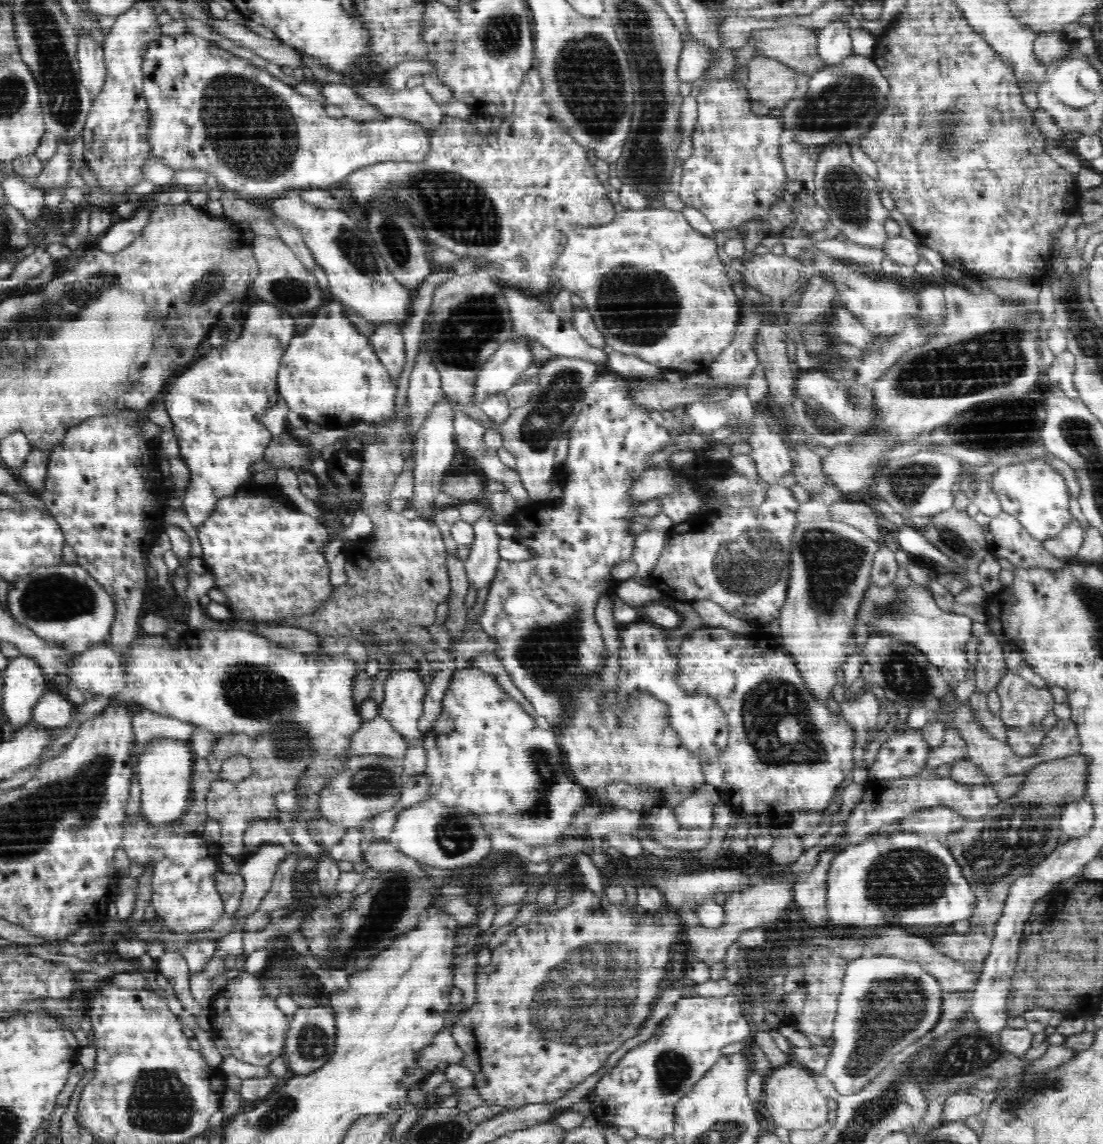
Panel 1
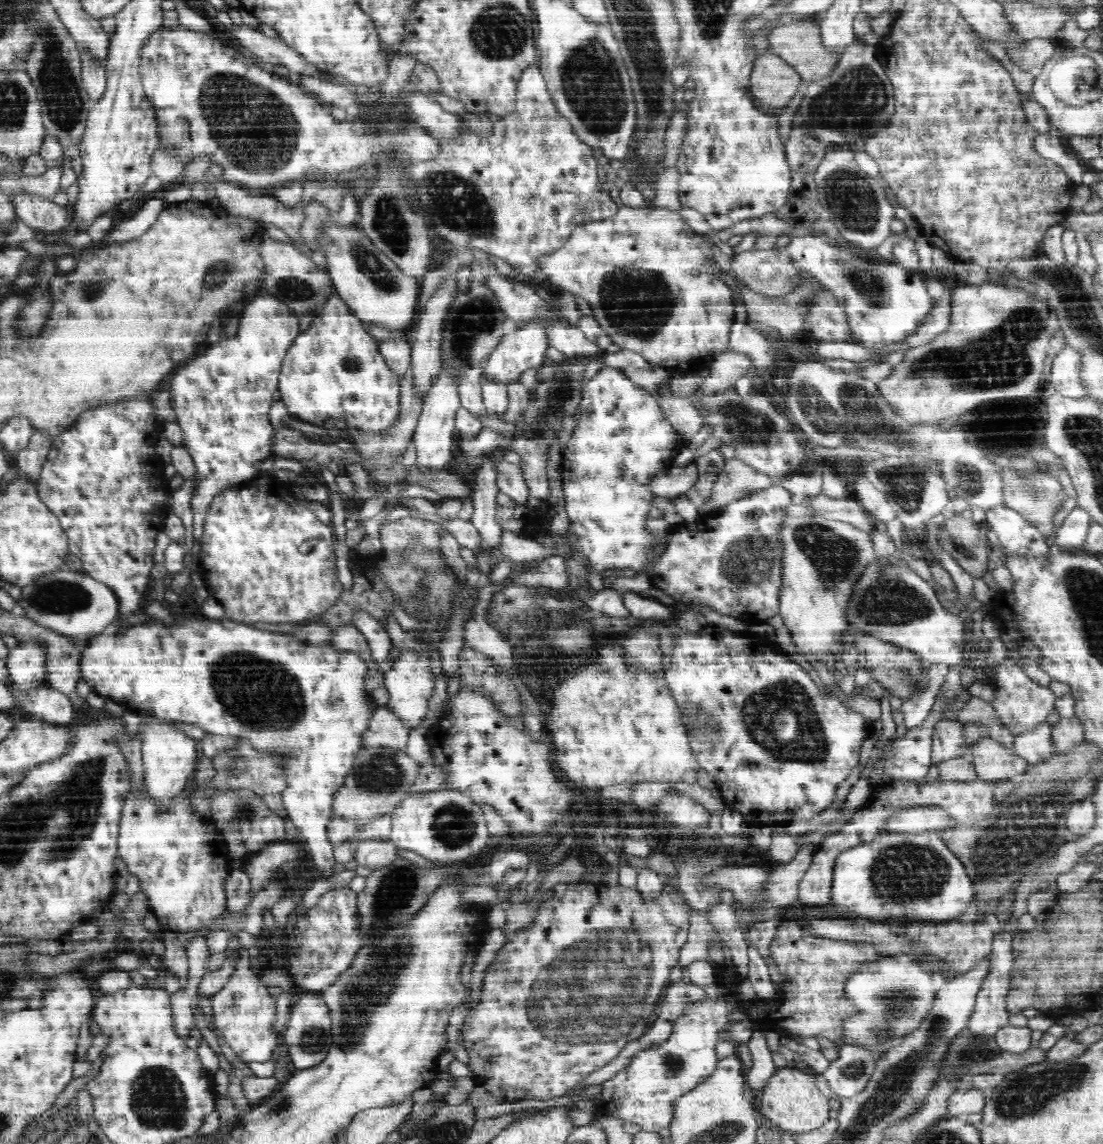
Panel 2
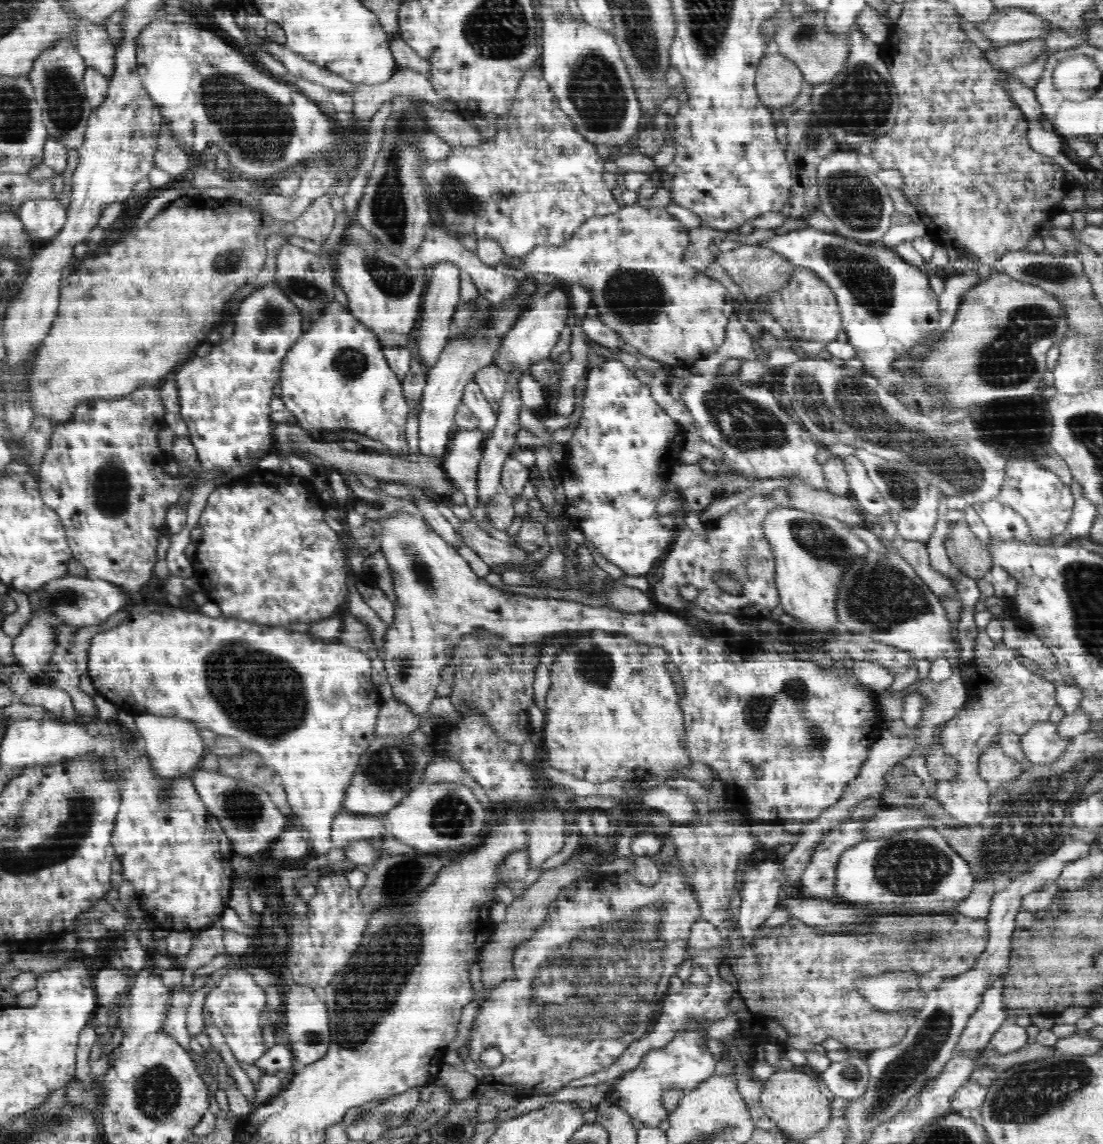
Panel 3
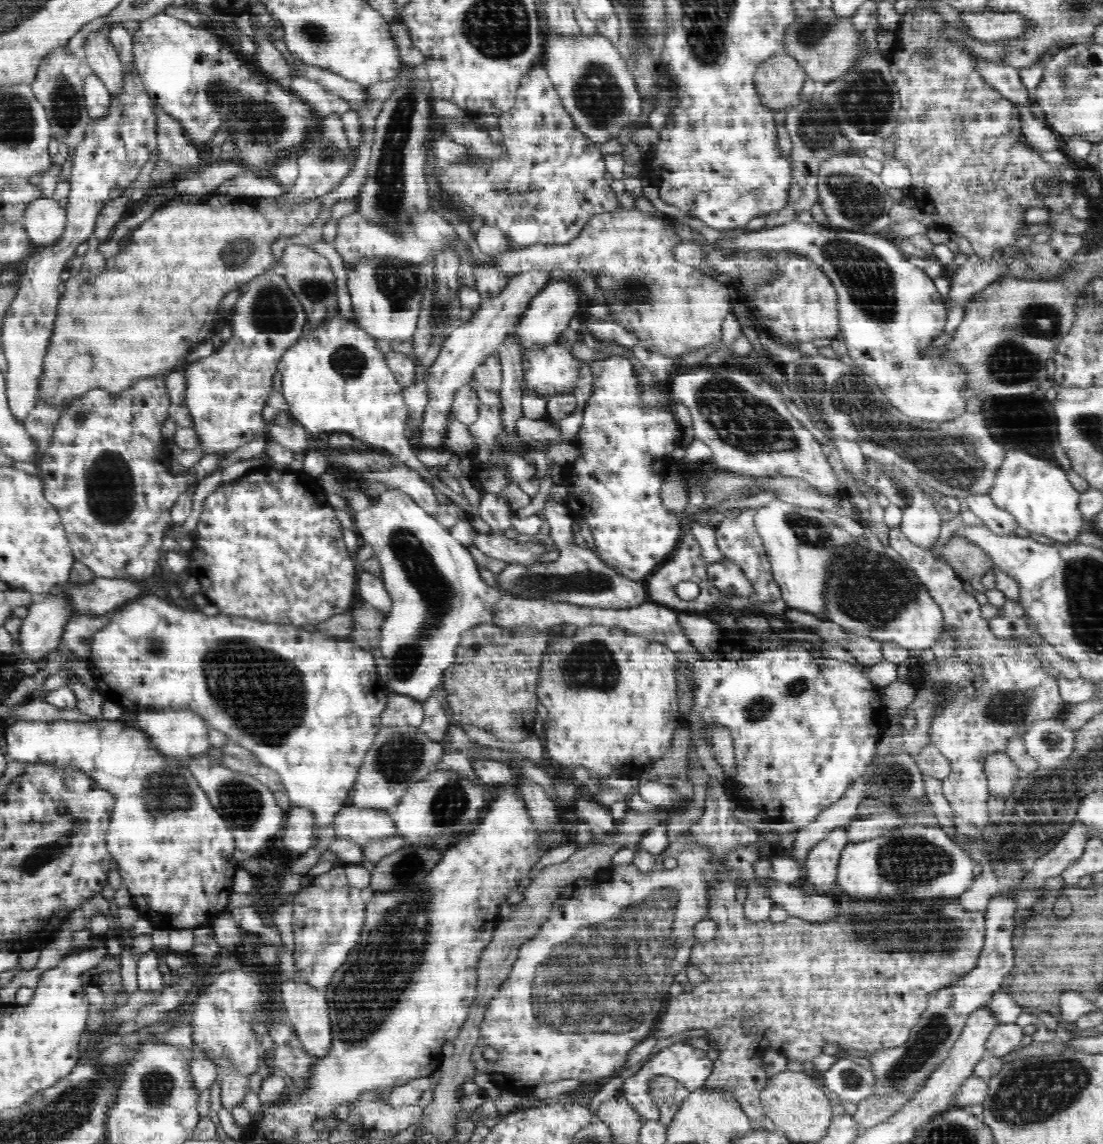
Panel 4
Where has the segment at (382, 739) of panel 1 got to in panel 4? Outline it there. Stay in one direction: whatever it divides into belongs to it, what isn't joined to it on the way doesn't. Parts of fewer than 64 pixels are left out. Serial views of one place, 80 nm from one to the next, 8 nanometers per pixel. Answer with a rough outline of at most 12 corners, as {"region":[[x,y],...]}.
{"region":[[390,693],[381,728],[419,726],[419,700]]}

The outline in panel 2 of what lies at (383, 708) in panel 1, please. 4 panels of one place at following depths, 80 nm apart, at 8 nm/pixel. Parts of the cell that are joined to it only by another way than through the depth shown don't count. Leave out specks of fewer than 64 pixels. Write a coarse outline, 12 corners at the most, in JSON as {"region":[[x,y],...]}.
{"region":[[402,650],[384,675],[387,708],[411,730],[434,692],[430,656]]}

